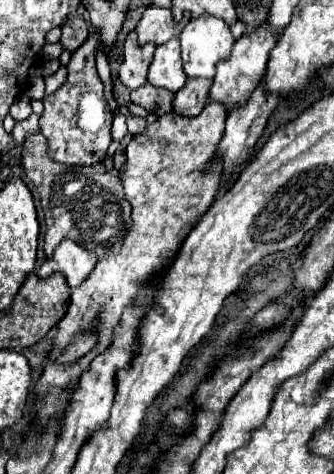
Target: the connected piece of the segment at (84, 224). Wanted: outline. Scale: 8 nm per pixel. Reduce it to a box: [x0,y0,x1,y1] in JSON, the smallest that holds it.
[22,133,132,259]

